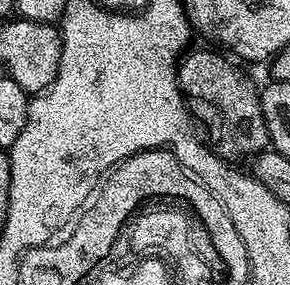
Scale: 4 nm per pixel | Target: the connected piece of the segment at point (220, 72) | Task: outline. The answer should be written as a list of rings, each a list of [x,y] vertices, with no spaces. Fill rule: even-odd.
[[[192,48],[178,62],[179,89],[183,100],[187,102],[192,118],[203,124],[208,137],[206,140],[216,155],[232,163],[239,163],[242,157],[254,159],[271,143],[259,102],[260,90],[257,85],[255,89],[254,83],[241,70],[235,69],[234,60],[214,48],[203,48],[207,49]]]

